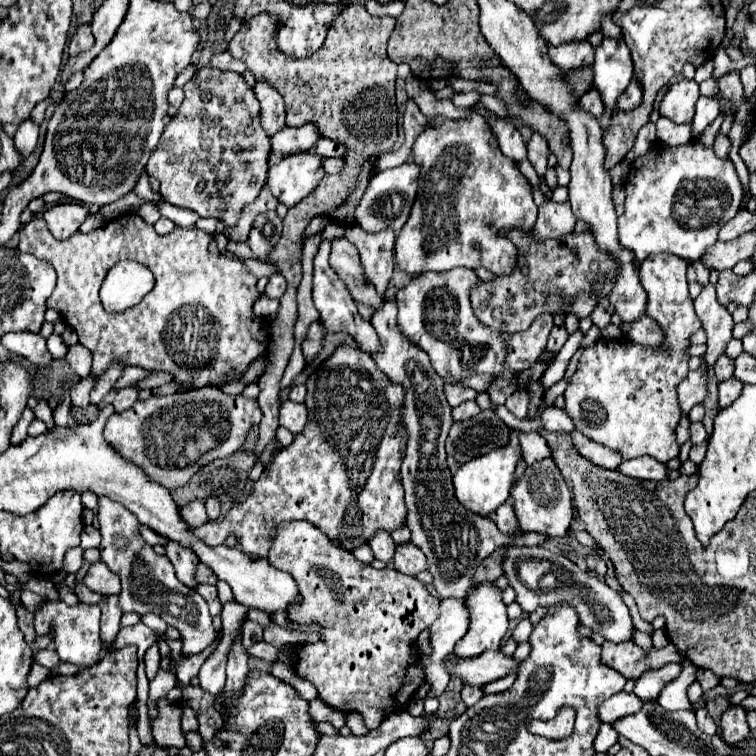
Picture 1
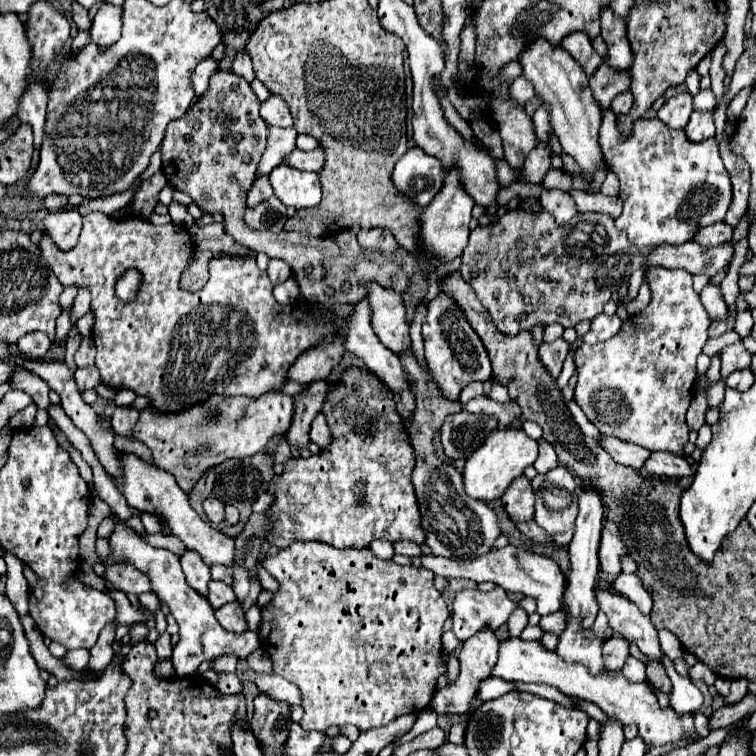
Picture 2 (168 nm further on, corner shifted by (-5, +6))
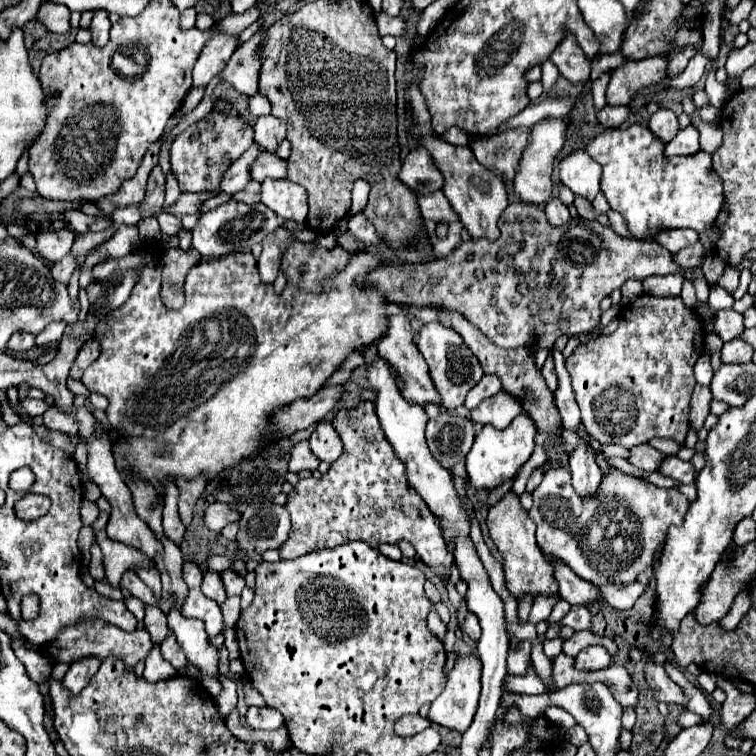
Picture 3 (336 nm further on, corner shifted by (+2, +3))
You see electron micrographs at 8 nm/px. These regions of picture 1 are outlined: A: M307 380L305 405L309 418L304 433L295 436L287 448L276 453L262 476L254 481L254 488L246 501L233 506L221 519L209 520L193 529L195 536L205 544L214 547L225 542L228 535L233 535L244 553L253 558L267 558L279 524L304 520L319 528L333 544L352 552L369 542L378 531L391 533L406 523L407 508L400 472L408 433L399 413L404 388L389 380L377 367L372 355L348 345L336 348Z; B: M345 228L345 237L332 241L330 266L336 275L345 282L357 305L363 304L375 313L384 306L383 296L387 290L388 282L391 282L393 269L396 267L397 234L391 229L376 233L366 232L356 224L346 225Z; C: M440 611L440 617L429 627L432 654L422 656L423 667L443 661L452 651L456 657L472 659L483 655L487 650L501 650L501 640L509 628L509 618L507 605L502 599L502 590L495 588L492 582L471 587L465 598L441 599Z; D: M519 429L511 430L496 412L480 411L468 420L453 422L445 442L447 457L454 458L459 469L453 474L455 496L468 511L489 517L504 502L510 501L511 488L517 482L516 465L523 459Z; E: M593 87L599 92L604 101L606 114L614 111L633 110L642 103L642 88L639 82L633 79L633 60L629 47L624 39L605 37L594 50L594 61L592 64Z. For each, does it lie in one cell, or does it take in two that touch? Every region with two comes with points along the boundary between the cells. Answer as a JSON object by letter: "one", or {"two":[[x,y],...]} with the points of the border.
{"A":"one","B":{"two":[[345,236],[359,253],[365,277],[382,296]]},"C":{"two":[[467,597],[468,627],[453,650]]},"D":{"two":[[511,430],[507,442],[503,446],[493,448],[484,455],[478,455],[459,465]]},"E":{"two":[[632,78],[616,99],[615,107],[617,110]]}}

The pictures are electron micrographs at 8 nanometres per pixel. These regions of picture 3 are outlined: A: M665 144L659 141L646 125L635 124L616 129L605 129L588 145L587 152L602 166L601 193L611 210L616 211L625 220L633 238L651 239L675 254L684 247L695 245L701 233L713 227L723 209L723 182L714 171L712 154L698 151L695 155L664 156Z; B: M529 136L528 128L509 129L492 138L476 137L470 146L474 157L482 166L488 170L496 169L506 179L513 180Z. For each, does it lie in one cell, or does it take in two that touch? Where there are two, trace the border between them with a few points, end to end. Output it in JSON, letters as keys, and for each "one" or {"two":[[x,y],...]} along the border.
{"A":{"two":[[699,235],[692,228],[665,228],[657,232],[652,237],[653,239]]},"B":"one"}

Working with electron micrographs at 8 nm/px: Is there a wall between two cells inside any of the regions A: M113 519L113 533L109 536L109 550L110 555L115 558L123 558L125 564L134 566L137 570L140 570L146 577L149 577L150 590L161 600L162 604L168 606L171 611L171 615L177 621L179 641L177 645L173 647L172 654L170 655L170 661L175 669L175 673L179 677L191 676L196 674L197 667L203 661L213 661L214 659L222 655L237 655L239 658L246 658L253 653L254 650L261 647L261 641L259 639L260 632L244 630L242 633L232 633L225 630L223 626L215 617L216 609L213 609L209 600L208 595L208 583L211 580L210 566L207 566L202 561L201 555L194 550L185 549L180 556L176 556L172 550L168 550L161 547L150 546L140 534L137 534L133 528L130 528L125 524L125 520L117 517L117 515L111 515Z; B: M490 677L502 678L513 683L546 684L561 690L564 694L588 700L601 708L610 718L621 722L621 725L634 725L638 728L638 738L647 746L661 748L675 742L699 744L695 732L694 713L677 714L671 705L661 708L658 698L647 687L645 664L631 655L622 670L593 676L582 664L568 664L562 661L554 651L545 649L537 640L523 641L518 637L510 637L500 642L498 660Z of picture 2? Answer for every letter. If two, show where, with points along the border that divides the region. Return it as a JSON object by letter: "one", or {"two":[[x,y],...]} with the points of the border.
{"A":{"two":[[180,556],[179,562],[185,580],[205,597]]},"B":{"two":[[620,670],[632,682],[645,682]]}}

